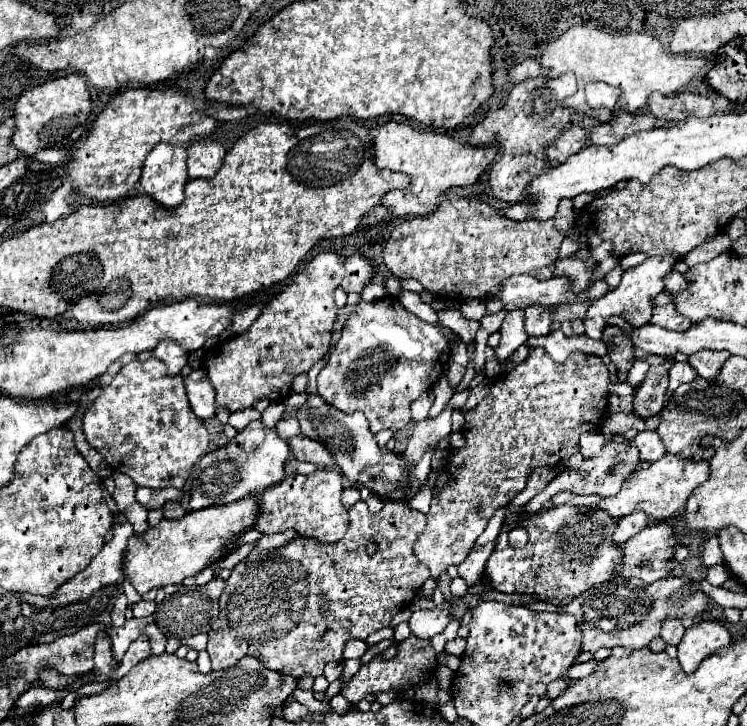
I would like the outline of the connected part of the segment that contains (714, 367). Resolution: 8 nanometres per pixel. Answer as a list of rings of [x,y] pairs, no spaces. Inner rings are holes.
[[[704,350],[704,352],[696,352],[696,356],[690,356],[688,362],[698,372],[698,376],[714,380],[720,374],[720,370],[722,370],[722,366],[728,358],[730,358],[728,352],[708,352],[708,350]]]

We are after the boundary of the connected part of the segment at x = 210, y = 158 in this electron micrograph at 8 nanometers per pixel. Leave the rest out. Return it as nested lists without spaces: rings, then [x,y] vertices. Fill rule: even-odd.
[[[200,140],[188,146],[188,176],[190,178],[212,178],[222,162],[226,150],[216,140]]]

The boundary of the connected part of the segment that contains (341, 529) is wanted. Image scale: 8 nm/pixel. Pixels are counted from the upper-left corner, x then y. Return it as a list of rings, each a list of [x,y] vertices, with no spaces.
[[[316,470],[310,476],[294,474],[284,478],[280,484],[260,494],[260,518],[256,530],[264,534],[284,532],[294,528],[300,536],[316,538],[320,542],[336,542],[348,530],[348,510],[342,506],[342,476],[336,470]]]

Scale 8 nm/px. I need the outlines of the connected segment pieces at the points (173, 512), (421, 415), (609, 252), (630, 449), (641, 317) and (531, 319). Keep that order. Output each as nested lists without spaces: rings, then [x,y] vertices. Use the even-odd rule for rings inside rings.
[[[168,502],[162,506],[164,510],[164,518],[170,518],[170,520],[178,520],[186,514],[186,510],[180,506],[180,502]]]
[[[432,390],[424,392],[424,396],[420,396],[418,400],[414,400],[414,402],[412,402],[412,420],[414,420],[414,422],[426,420],[432,402],[434,402],[434,392],[432,392]]]
[[[610,240],[602,242],[596,248],[590,248],[588,254],[590,256],[586,260],[568,256],[554,262],[554,276],[568,278],[572,282],[574,294],[582,294],[592,282],[604,280],[604,276],[618,264],[618,256],[614,254]]]
[[[610,436],[608,442],[602,446],[600,454],[596,454],[594,458],[584,458],[582,466],[576,470],[562,470],[538,496],[534,496],[524,508],[528,508],[528,512],[538,512],[542,510],[550,498],[562,490],[574,492],[574,494],[582,494],[582,496],[590,496],[590,494],[600,494],[600,496],[616,496],[616,492],[620,492],[622,484],[632,476],[634,466],[640,464],[638,458],[638,448],[630,442],[630,440],[620,440],[618,436]],[[632,464],[632,468],[630,468]]]
[[[664,252],[664,254],[658,254],[658,256],[648,256],[642,264],[638,264],[638,266],[626,270],[626,272],[622,274],[620,286],[618,286],[616,290],[608,292],[606,296],[598,298],[598,300],[590,306],[588,318],[584,320],[586,336],[590,336],[592,339],[601,339],[602,330],[604,330],[604,326],[606,326],[606,318],[610,318],[610,316],[614,316],[614,314],[620,314],[620,316],[628,318],[630,324],[636,326],[636,328],[648,324],[650,318],[652,318],[652,308],[654,308],[652,300],[654,300],[658,294],[664,292],[664,282],[662,282],[662,278],[664,278],[666,274],[670,274],[670,272],[674,270],[674,264],[680,262],[680,260],[682,260],[680,254],[676,254],[676,252]]]
[[[556,306],[526,308],[526,332],[528,332],[528,336],[546,336],[550,332],[554,308]]]

